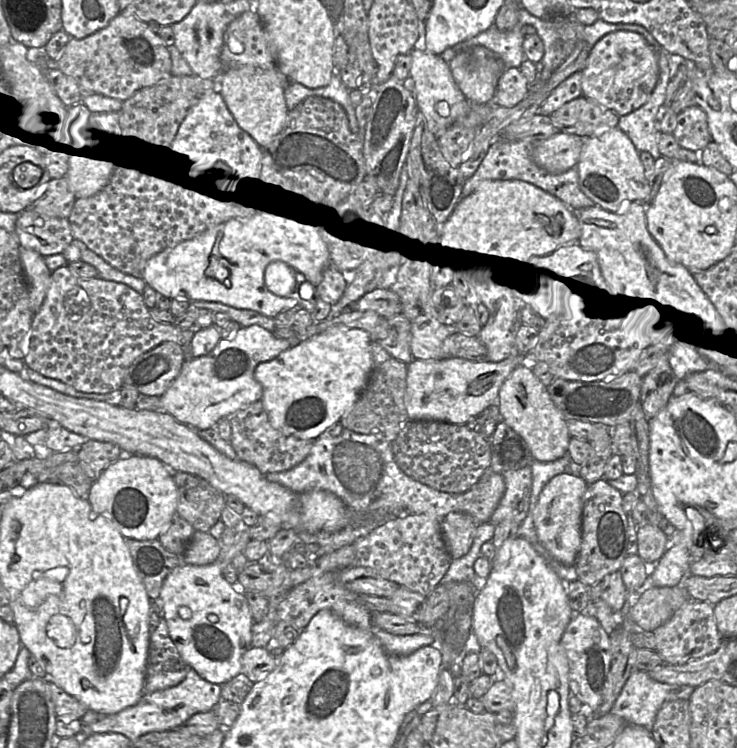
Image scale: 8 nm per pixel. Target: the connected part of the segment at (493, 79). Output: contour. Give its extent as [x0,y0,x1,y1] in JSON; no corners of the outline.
[449,45,506,103]

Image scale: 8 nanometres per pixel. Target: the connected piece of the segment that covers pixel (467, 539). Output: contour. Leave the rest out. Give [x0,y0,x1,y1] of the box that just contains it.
[441,512,478,558]

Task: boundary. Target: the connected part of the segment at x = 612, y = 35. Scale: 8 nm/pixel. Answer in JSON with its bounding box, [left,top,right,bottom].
[582,32,659,116]

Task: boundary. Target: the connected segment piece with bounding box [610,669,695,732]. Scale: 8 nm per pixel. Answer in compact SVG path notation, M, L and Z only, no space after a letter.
M633 669L617 697L610 713L623 718L628 724L639 725L652 731L658 710L667 702L677 699L689 700L695 687L661 683L652 679L648 672Z

